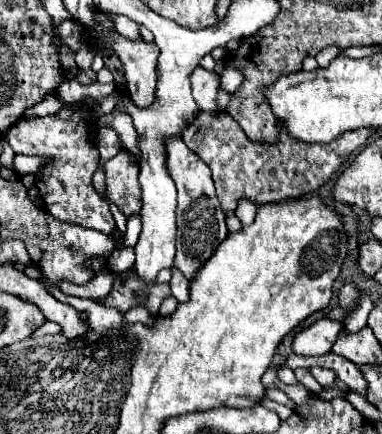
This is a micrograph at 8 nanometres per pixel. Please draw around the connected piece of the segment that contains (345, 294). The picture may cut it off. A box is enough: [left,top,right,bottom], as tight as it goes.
[339,284,359,308]

